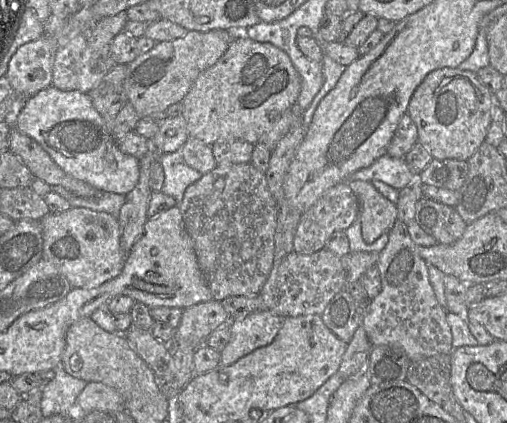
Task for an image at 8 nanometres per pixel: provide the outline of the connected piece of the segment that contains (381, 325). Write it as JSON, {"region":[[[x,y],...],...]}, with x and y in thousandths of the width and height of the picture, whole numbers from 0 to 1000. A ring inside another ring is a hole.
{"region":[[[783,518],[771,539],[761,582],[748,598],[744,629],[751,655],[751,688],[732,709],[714,768],[736,818],[773,816],[791,820],[811,856],[864,837],[892,835],[892,785],[882,759],[884,735],[862,712],[846,662],[844,624],[826,603],[824,579],[811,565],[803,534]]]}

